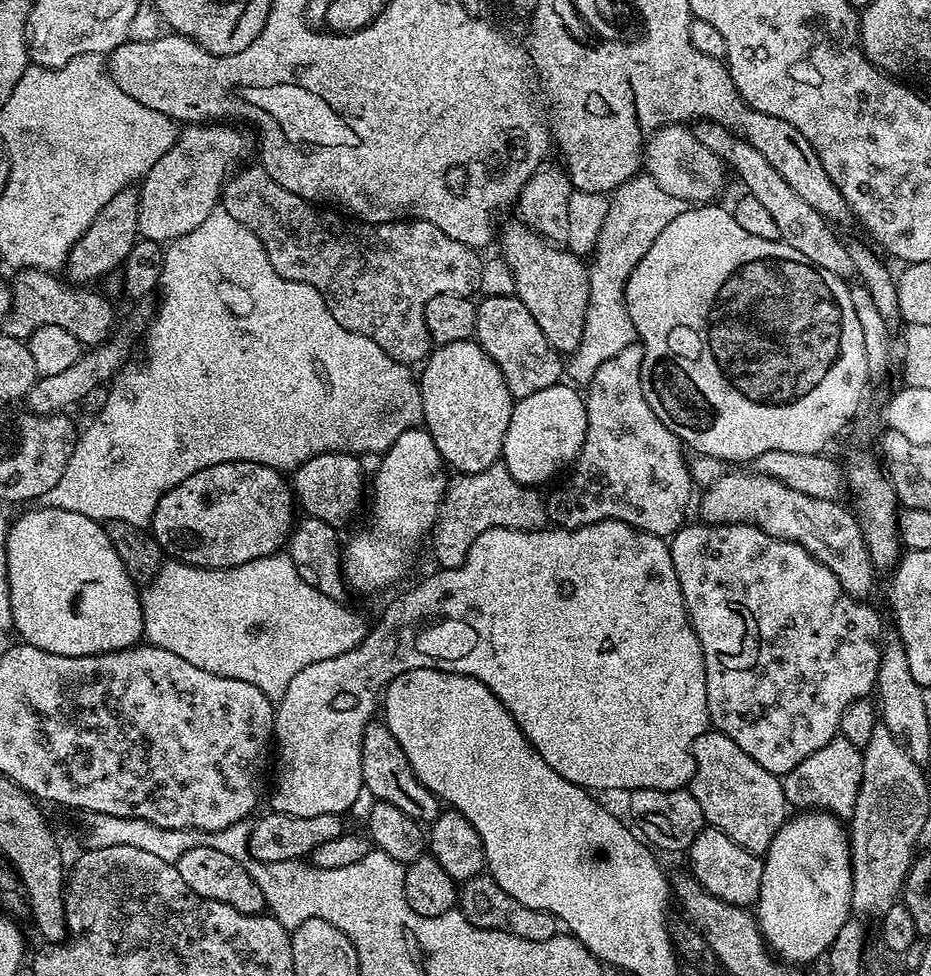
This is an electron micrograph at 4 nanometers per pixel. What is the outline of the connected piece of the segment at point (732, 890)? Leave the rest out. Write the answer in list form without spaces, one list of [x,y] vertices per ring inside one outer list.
[[[705,826],[694,838],[694,842],[686,850],[691,875],[714,898],[727,904],[736,904],[739,908],[755,905],[760,896],[762,886],[763,859],[755,852],[747,852],[734,838],[722,834],[722,830]]]

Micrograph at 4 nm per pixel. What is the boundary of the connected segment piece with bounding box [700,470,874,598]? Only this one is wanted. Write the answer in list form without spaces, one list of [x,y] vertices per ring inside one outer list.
[[[751,471],[732,472],[715,480],[703,489],[704,497],[700,500],[700,512],[709,524],[754,524],[779,540],[795,540],[802,545],[822,566],[826,566],[842,582],[844,589],[857,598],[867,597],[867,592],[872,588],[872,572],[874,565],[868,557],[864,535],[860,529],[860,521],[851,511],[843,508],[843,503],[822,498],[810,498],[806,494],[798,494],[798,490],[790,490],[782,482],[778,482],[769,476],[753,474]]]

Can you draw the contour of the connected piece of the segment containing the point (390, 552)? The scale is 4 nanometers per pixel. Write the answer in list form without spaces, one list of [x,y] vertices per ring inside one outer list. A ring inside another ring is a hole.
[[[423,426],[398,434],[398,438],[388,451],[379,457],[379,460],[376,477],[373,480],[371,477],[370,480],[372,521],[368,524],[368,532],[358,533],[349,544],[347,541],[342,552],[343,579],[347,583],[349,580],[356,588],[388,588],[407,574],[420,539],[435,529],[436,515],[440,513],[440,504],[444,501],[444,492],[448,488],[450,479],[442,454],[438,454],[438,446],[434,446],[432,435]]]

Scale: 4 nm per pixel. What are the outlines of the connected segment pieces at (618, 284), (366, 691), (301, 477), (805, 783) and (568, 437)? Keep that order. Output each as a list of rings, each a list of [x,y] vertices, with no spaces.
[[[647,174],[631,176],[611,193],[602,234],[598,234],[596,248],[590,254],[588,305],[582,338],[578,350],[566,360],[567,375],[572,375],[571,379],[577,385],[587,385],[602,362],[609,361],[625,350],[626,346],[637,343],[636,327],[624,301],[626,282],[638,262],[642,262],[646,250],[650,250],[654,238],[658,238],[660,231],[674,218],[678,218],[685,207],[685,201],[674,198],[674,194],[666,194],[666,190],[662,190],[662,186],[658,186],[658,182],[654,182]]]
[[[600,520],[596,524],[586,524],[581,528],[557,528],[555,526],[545,526],[536,529],[535,532],[527,532],[526,530],[514,530],[513,528],[491,528],[482,534],[478,534],[478,538],[474,538],[474,542],[470,546],[470,550],[466,554],[466,558],[462,562],[462,566],[454,566],[453,568],[440,568],[429,574],[425,580],[417,582],[413,588],[405,590],[401,596],[396,596],[388,604],[388,609],[380,616],[380,621],[369,627],[367,634],[364,635],[364,641],[354,650],[346,650],[346,654],[338,654],[338,658],[322,658],[322,662],[314,662],[314,666],[306,666],[302,670],[298,670],[298,674],[294,674],[290,686],[286,686],[286,694],[282,694],[282,698],[275,705],[276,717],[274,718],[274,772],[276,776],[276,797],[270,805],[271,811],[281,812],[287,816],[297,816],[298,818],[314,818],[314,814],[334,814],[340,816],[344,814],[347,808],[352,808],[359,798],[360,792],[365,791],[364,779],[362,778],[362,734],[366,730],[366,726],[372,723],[378,712],[378,705],[382,700],[382,693],[391,684],[395,676],[400,676],[403,672],[410,670],[418,670],[419,668],[433,668],[434,670],[442,670],[443,672],[457,672],[463,676],[470,678],[478,678],[478,682],[482,682],[491,690],[493,694],[502,702],[502,706],[506,706],[506,710],[514,718],[514,722],[518,722],[518,726],[522,730],[522,734],[526,734],[526,738],[534,746],[534,750],[538,750],[538,754],[542,754],[542,758],[546,758],[546,762],[554,770],[558,770],[558,774],[562,774],[562,778],[566,778],[570,782],[577,784],[579,788],[586,788],[600,792],[612,792],[615,788],[624,788],[623,790],[631,790],[634,788],[649,788],[650,790],[674,790],[675,788],[687,789],[692,782],[692,775],[696,769],[694,762],[694,754],[692,747],[698,737],[703,732],[709,731],[710,721],[708,719],[708,707],[706,706],[706,670],[704,669],[704,655],[702,654],[702,646],[696,637],[696,631],[692,629],[692,622],[688,618],[688,611],[684,605],[682,598],[682,590],[678,582],[678,574],[674,570],[674,558],[672,557],[672,549],[669,541],[662,536],[655,536],[649,532],[639,532],[632,525],[622,522],[621,520]]]
[[[323,452],[311,456],[294,469],[290,476],[290,487],[294,500],[305,509],[307,515],[333,526],[341,526],[356,516],[360,503],[366,500],[366,476],[360,465],[361,457],[351,452]]]
[[[837,734],[822,750],[814,750],[806,762],[798,762],[794,770],[790,770],[782,777],[784,785],[784,796],[789,805],[796,810],[819,810],[822,812],[831,812],[833,816],[841,818],[851,817],[854,810],[854,802],[858,802],[858,790],[862,786],[862,762],[864,754],[861,748],[854,746],[845,736]]]
[[[567,383],[548,386],[513,403],[510,426],[506,426],[502,462],[519,484],[541,486],[551,476],[558,475],[560,471],[563,473],[582,450],[587,432],[585,397],[580,392],[576,393],[577,389],[571,383]]]

